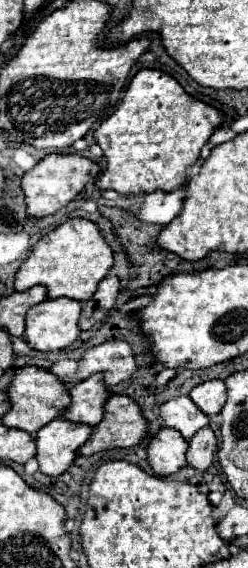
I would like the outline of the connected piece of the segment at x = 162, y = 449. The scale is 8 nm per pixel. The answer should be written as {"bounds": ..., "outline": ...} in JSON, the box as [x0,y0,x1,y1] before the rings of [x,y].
{"bounds":[148,428,188,476],"outline":[[[160,428],[148,442],[148,464],[158,476],[170,476],[186,466],[184,462],[184,450],[188,448],[188,442],[176,434],[176,430]]]}

